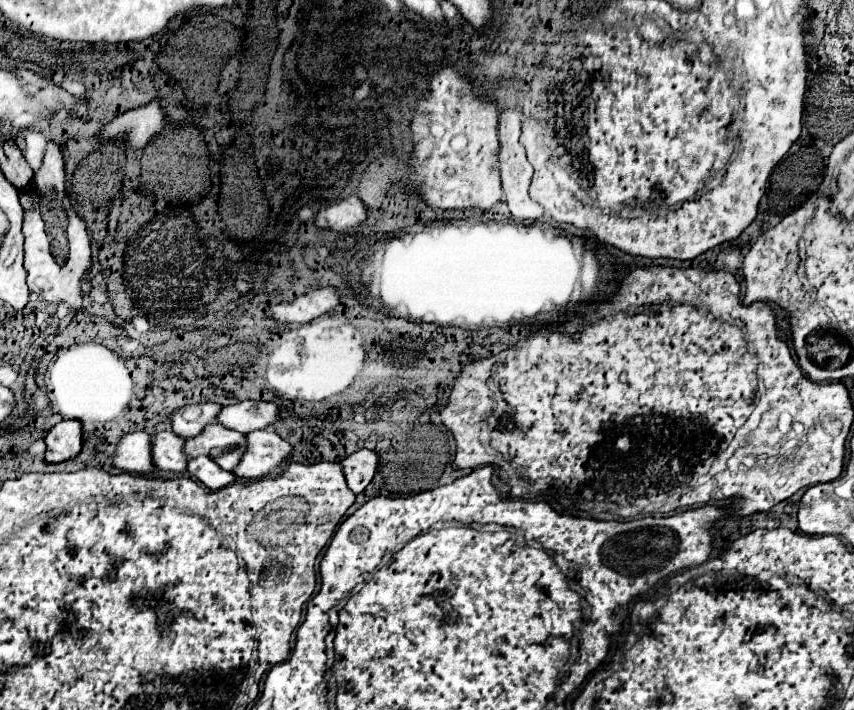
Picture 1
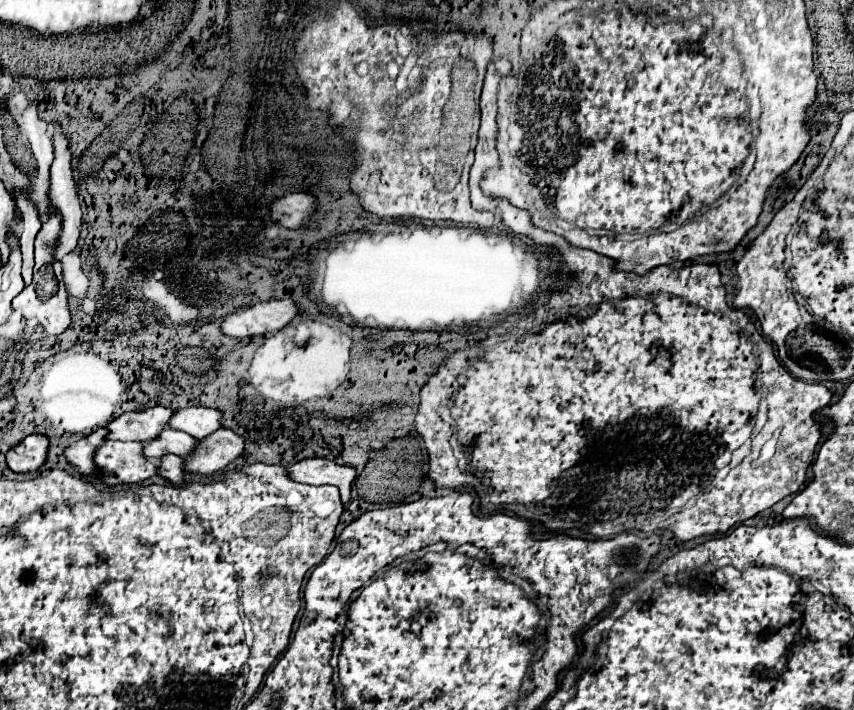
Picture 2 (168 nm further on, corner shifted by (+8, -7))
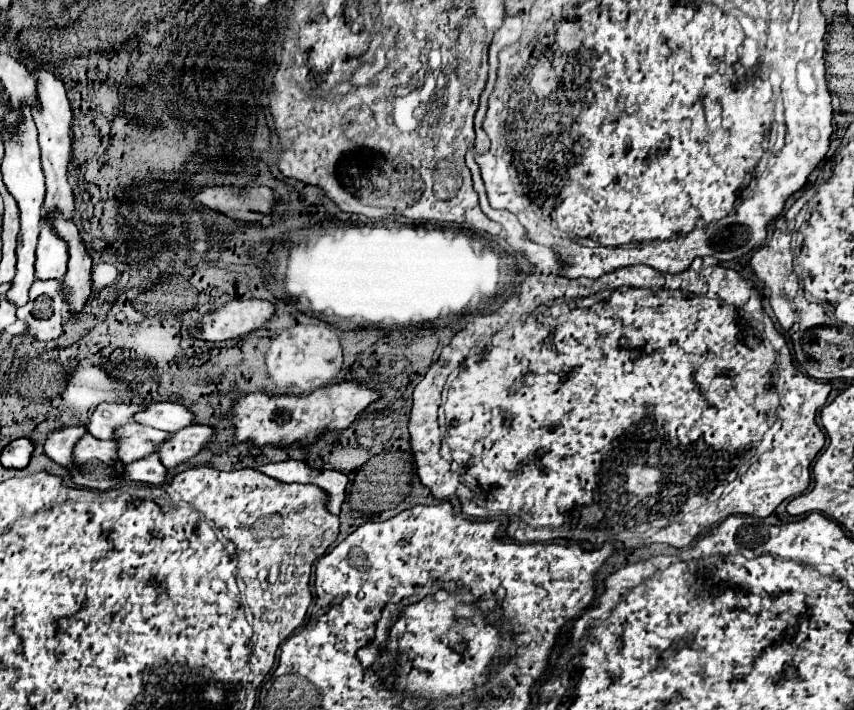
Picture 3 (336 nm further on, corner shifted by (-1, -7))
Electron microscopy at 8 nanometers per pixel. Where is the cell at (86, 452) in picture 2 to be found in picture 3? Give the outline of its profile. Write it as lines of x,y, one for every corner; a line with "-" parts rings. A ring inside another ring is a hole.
60,427
48,431
44,455
62,467
72,465
72,447
84,433
86,433
84,427

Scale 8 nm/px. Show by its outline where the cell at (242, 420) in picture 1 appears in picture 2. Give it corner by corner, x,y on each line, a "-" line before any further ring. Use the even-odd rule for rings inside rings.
187,407
187,409
179,409
171,417
169,425
177,431
185,431
193,435
195,439
205,439
205,435
211,435
213,431
223,427
221,419
223,419
223,411
219,409

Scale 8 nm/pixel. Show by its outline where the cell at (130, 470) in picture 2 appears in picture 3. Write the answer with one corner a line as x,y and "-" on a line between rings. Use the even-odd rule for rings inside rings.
84,433
82,439
78,439
78,443
74,445
74,469
68,467
76,487
106,491
122,485
122,463
118,463
118,459
114,457
116,455
114,451
116,451
114,441
100,441
100,439
94,439
90,433

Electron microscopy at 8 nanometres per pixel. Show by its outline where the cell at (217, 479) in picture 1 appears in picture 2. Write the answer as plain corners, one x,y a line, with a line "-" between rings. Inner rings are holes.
165,455
161,459
161,465
159,465
159,475
169,479
171,483
175,485
183,485
185,483
185,459
179,457
179,455

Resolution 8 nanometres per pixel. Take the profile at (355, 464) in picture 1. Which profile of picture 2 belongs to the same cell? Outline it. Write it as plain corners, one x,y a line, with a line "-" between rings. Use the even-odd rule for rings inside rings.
303,459
287,467
291,479
307,485
335,485
341,491
341,501
349,503
351,483
355,479
355,469
351,465
339,465
329,459

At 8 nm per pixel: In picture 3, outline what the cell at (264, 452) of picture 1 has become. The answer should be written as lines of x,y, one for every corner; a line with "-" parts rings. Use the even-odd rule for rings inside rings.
190,425
190,427
184,427
182,431
170,433
170,439
166,439
166,443
162,443
162,447
158,447
156,453
162,459
162,465
170,469
170,467
176,467
178,463
192,459
202,447
206,447
212,435
214,435
212,427

